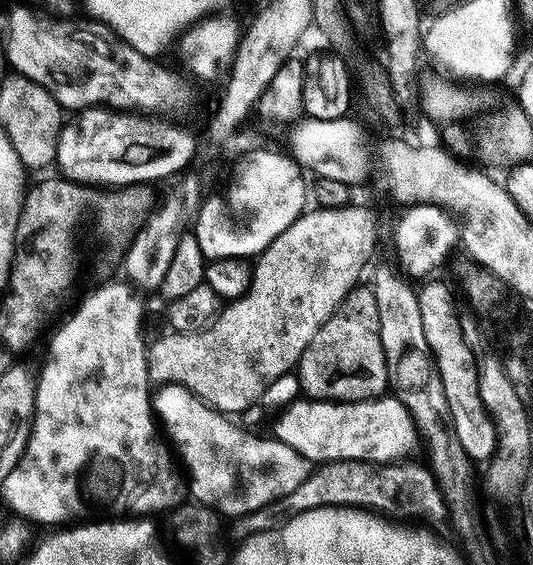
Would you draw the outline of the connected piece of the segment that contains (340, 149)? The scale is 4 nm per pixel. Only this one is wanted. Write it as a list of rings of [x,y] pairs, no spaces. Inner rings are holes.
[[[305,116],[295,122],[288,133],[287,152],[304,171],[314,173],[317,178],[341,180],[356,187],[359,181],[368,177],[372,169],[372,153],[368,150],[368,137],[362,126],[352,121],[351,116],[338,119],[314,119]]]

